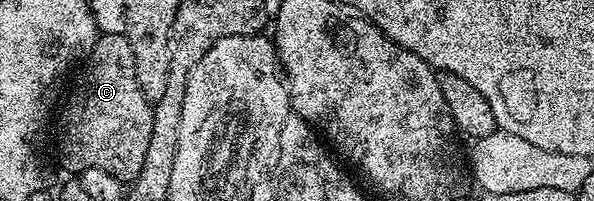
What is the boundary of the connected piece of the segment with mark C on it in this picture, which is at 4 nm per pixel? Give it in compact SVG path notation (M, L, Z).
M99 34L81 66L78 83L71 88L58 118L58 158L66 170L104 168L104 172L130 184L144 168L154 119L152 103L136 84L132 44L125 34Z

